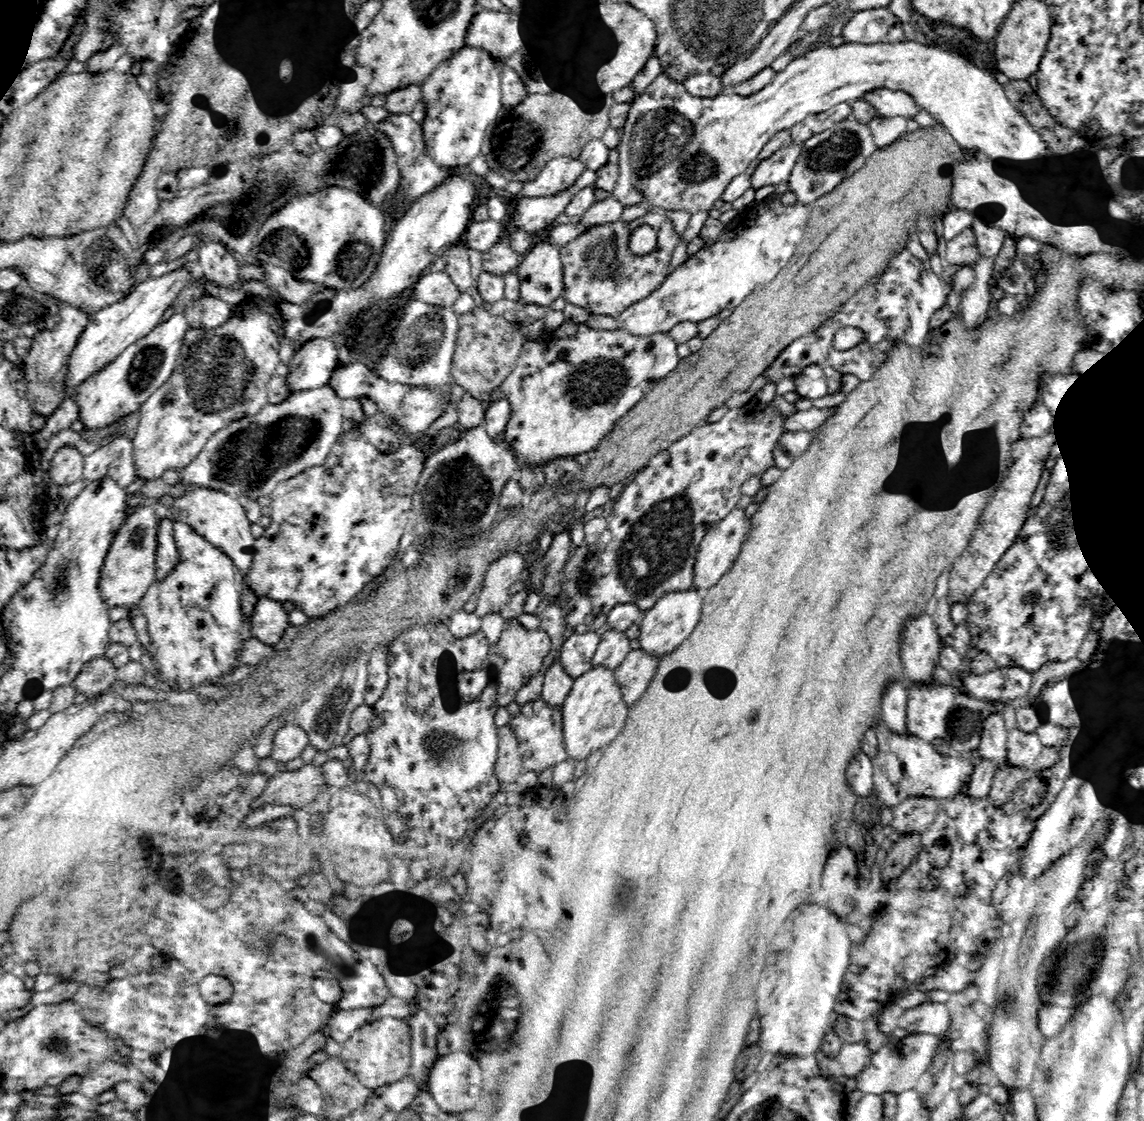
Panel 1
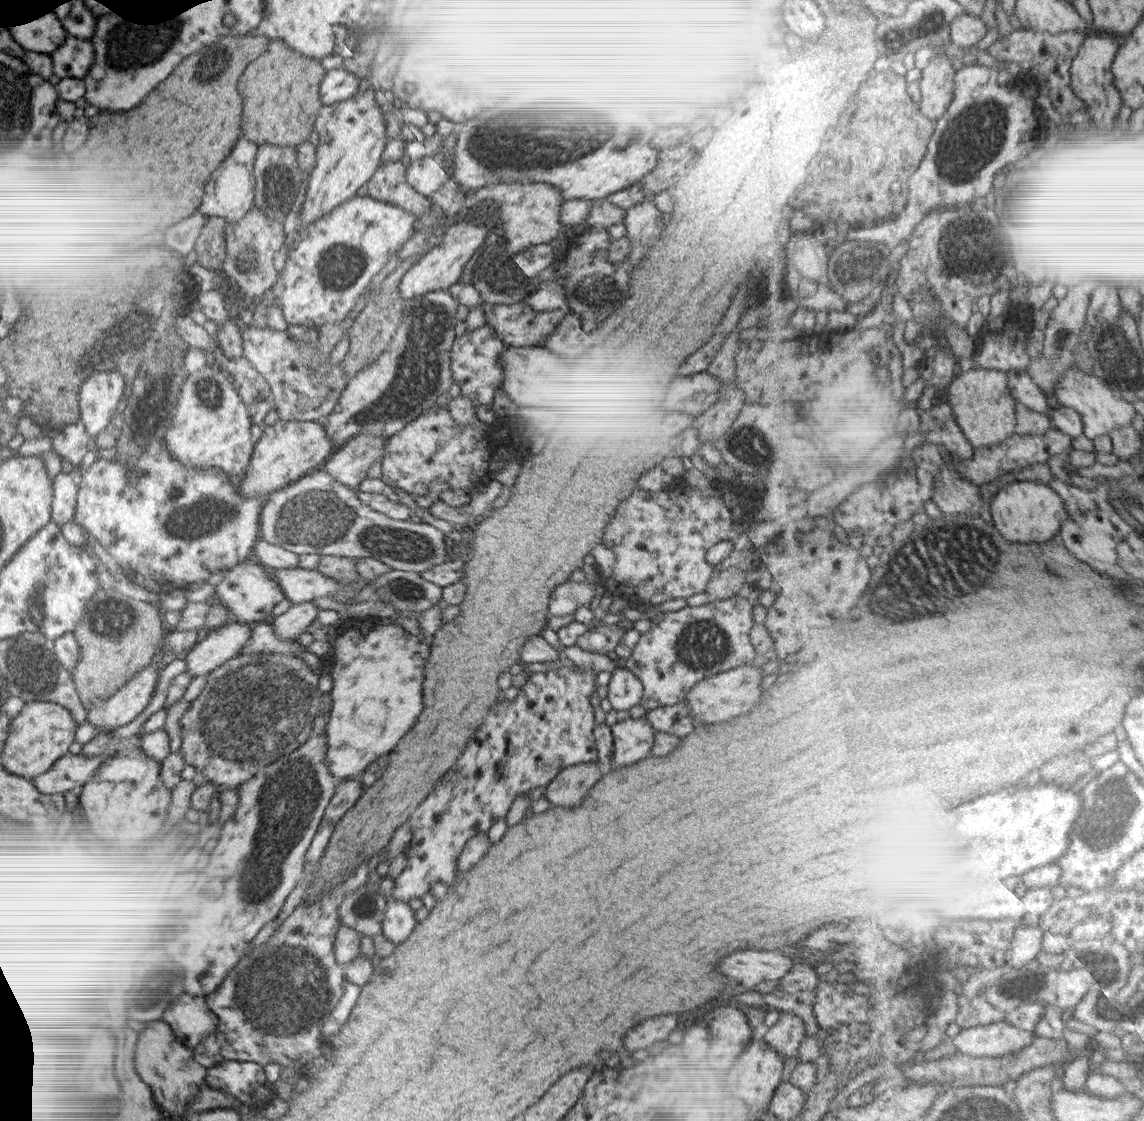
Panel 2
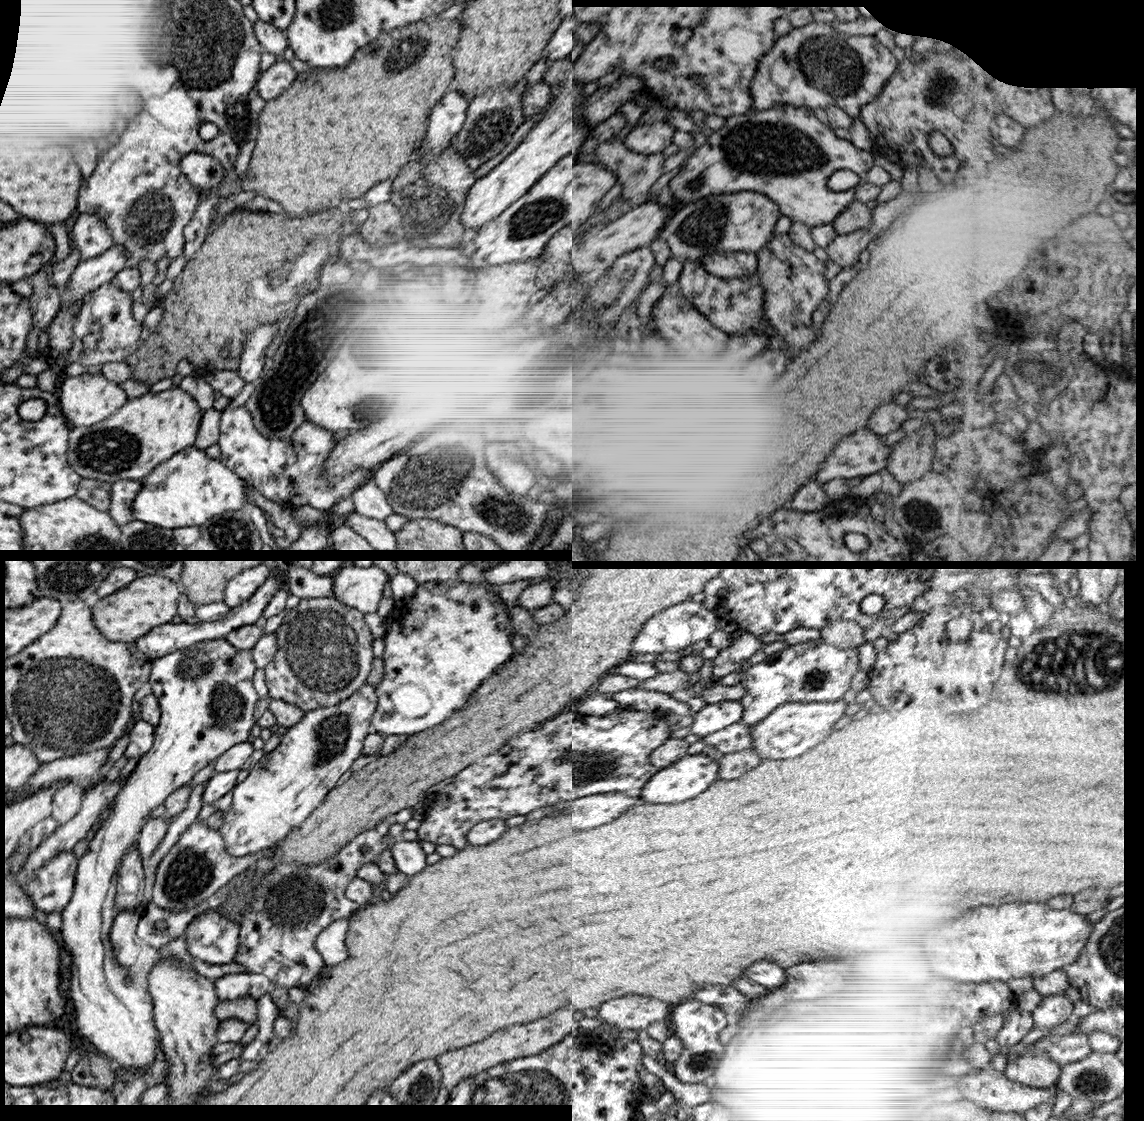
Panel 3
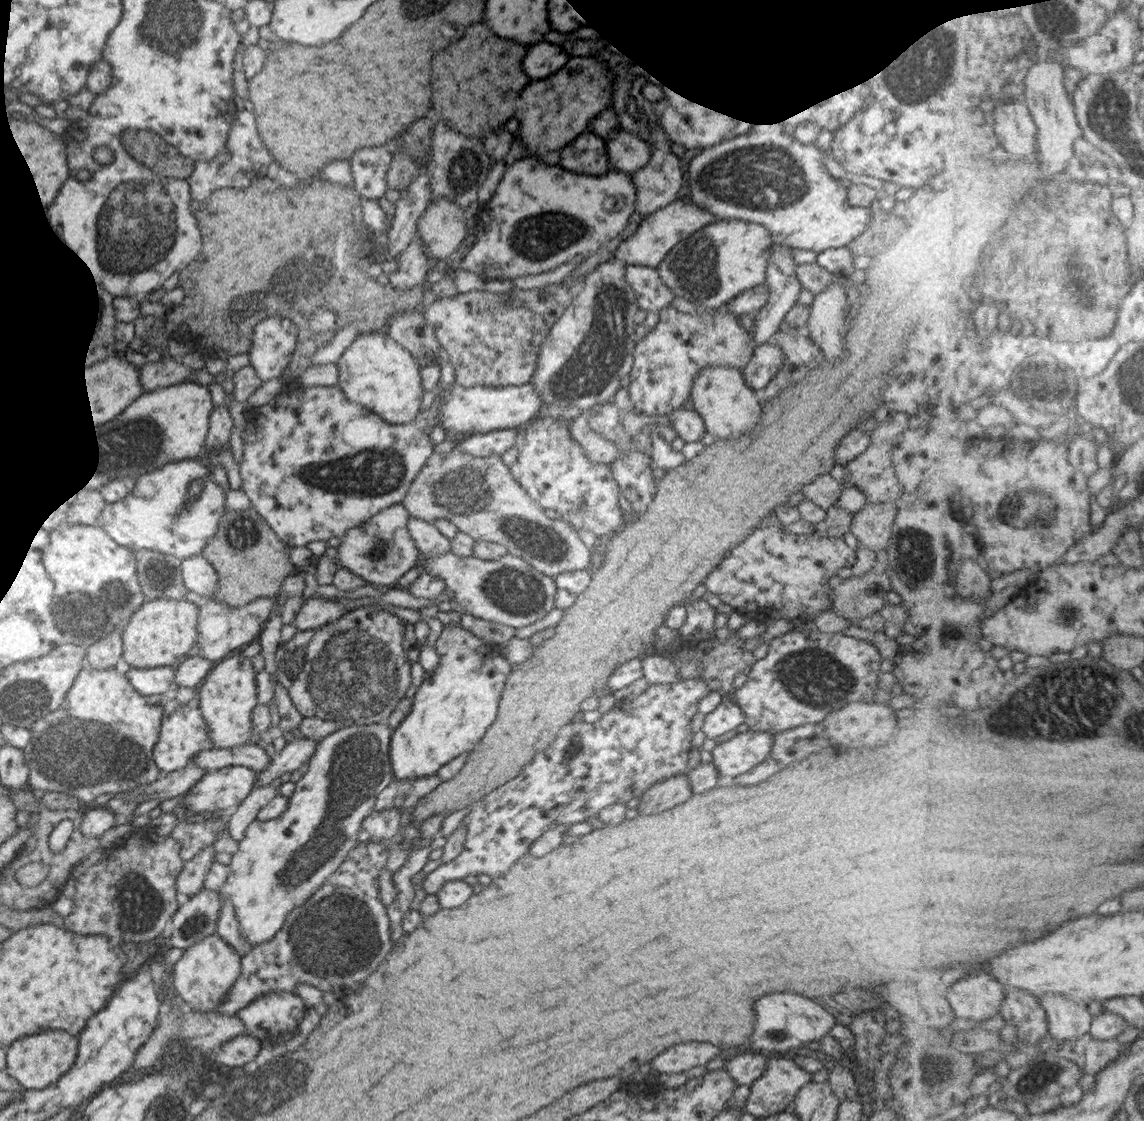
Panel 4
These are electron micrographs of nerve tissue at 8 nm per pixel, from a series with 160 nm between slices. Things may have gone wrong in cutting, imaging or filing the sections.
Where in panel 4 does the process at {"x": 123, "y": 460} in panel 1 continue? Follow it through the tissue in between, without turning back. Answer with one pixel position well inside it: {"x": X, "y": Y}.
{"x": 587, "y": 155}

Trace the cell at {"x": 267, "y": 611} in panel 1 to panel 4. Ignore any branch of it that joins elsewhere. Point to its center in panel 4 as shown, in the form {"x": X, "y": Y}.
{"x": 767, "y": 359}

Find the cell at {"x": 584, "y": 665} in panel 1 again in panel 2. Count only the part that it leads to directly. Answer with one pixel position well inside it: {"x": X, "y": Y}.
{"x": 625, "y": 688}

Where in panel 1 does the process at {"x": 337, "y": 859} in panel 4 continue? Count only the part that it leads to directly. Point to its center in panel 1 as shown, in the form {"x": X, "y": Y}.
{"x": 753, "y": 248}

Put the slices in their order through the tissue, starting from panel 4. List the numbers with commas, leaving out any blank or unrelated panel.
4, 2, 3, 1

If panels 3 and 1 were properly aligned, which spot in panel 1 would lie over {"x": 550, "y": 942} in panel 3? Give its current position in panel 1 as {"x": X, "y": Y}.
{"x": 895, "y": 541}

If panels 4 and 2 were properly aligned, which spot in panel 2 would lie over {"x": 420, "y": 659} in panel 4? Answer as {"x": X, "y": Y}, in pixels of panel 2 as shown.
{"x": 333, "y": 667}

